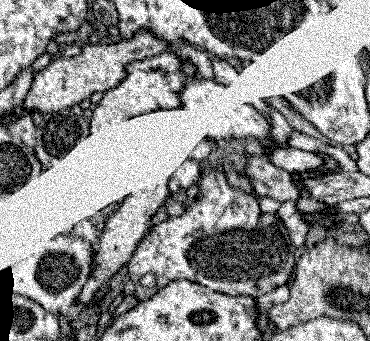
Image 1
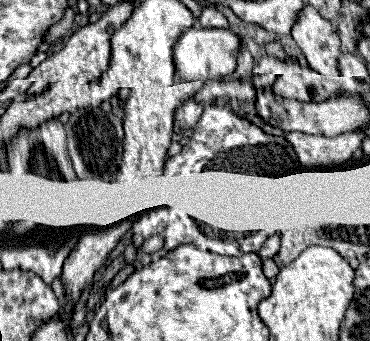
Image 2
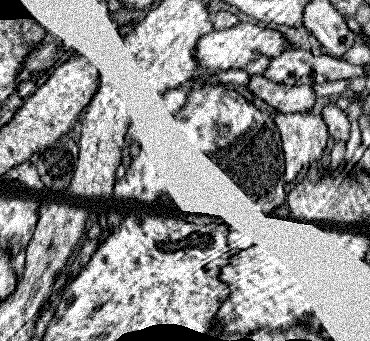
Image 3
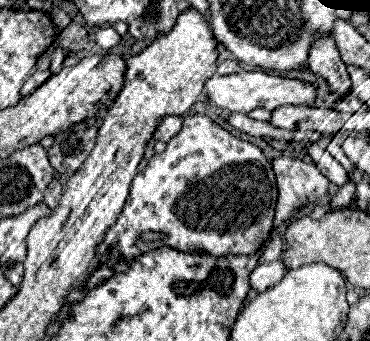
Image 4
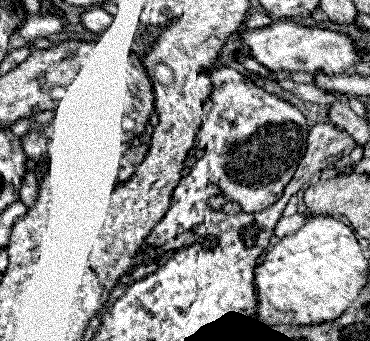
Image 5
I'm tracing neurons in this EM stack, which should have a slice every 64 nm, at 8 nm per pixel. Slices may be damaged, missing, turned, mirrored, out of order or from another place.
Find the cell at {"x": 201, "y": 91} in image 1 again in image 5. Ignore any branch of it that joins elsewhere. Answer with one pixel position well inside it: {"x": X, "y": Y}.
{"x": 286, "y": 46}

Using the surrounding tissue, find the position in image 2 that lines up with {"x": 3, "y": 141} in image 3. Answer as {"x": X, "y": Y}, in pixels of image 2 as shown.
{"x": 36, "y": 97}

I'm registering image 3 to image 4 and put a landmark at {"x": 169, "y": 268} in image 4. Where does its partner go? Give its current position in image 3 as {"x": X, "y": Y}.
{"x": 153, "y": 229}

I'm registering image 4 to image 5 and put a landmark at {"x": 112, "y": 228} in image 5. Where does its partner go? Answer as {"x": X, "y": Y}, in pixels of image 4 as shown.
{"x": 74, "y": 224}

